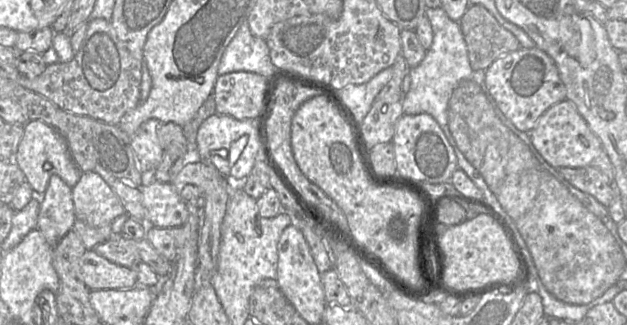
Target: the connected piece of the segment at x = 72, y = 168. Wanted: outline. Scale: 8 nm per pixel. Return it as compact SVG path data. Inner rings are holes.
M28 121L17 150L17 162L25 175L26 182L40 197L46 190L51 177L59 177L68 187L73 188L82 172L73 162L66 140L50 125L39 121Z

